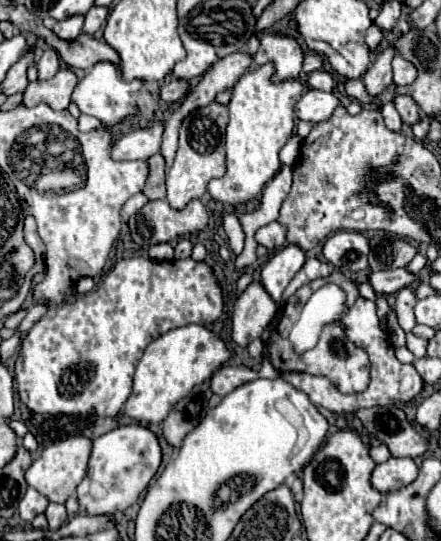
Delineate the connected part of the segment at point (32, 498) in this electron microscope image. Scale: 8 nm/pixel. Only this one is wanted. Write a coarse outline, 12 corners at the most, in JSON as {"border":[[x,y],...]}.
{"border":[[34,487],[20,501],[22,521],[46,511],[50,501]]}

